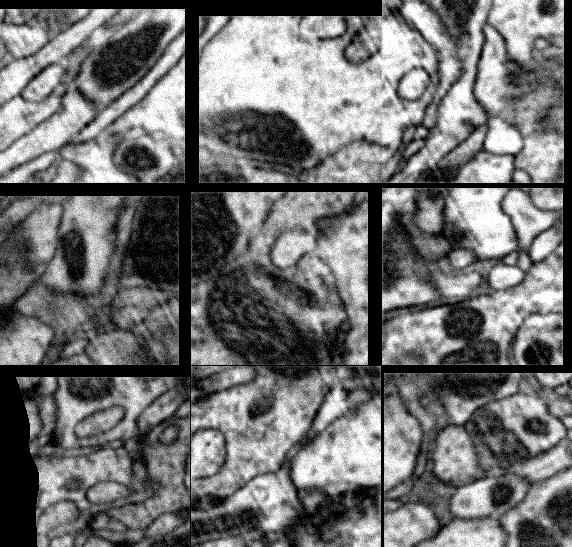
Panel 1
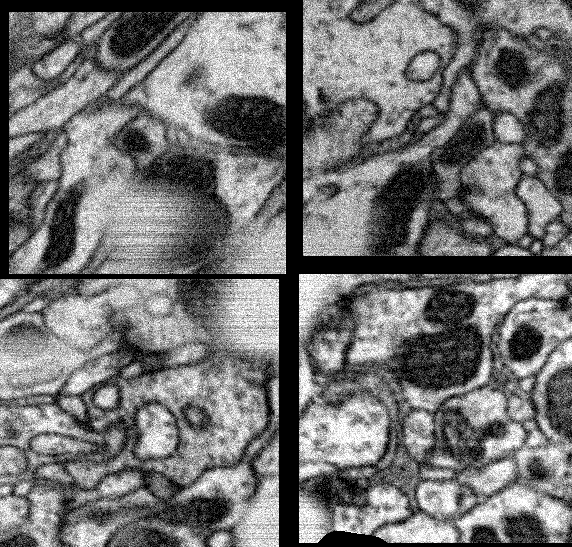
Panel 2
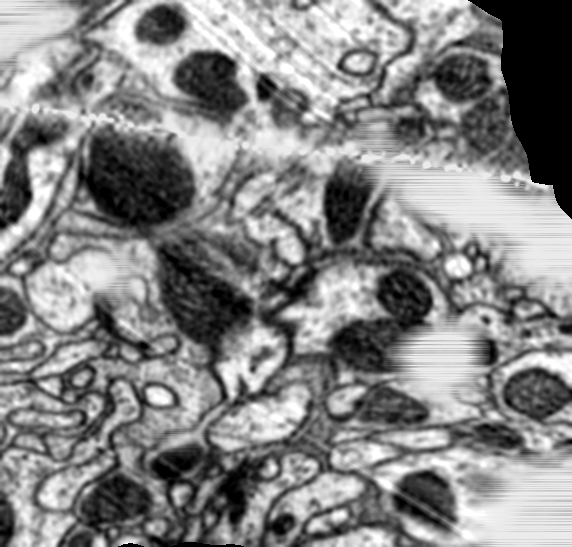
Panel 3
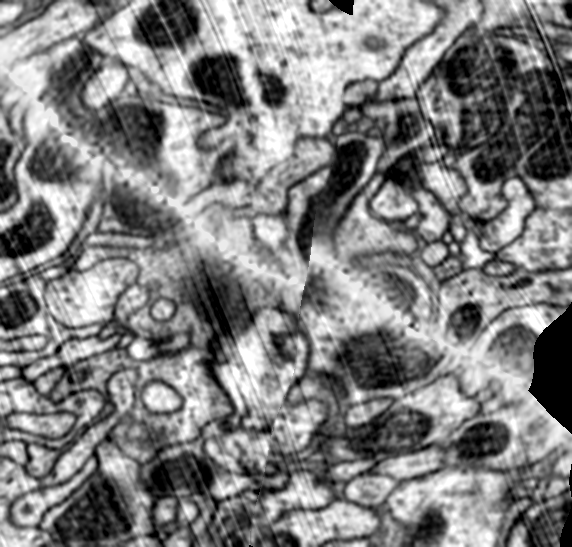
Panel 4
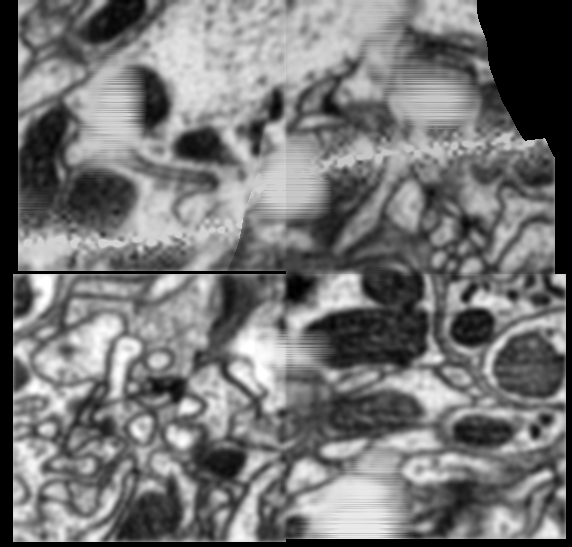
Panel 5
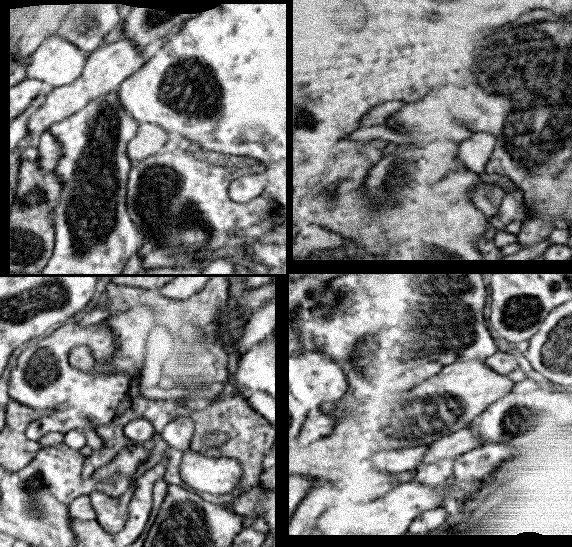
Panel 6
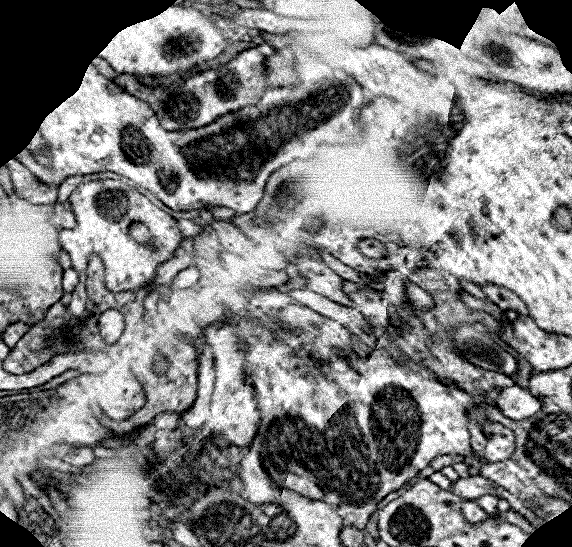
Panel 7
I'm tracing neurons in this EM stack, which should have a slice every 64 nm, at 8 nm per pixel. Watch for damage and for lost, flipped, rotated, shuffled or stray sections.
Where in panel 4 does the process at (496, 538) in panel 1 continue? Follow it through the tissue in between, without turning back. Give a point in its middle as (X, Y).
(300, 534)

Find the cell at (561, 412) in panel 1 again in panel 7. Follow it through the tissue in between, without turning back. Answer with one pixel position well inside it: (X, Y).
(351, 537)

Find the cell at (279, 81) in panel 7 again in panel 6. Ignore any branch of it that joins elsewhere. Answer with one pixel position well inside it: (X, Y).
(51, 153)

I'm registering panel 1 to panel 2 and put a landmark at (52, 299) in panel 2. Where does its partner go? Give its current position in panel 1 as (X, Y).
(99, 337)

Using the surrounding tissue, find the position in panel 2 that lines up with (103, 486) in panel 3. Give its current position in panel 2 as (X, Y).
(138, 529)

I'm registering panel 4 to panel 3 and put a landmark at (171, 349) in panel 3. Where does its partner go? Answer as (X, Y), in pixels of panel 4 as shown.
(181, 342)

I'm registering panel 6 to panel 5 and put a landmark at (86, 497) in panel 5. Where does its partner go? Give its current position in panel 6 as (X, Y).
(111, 514)

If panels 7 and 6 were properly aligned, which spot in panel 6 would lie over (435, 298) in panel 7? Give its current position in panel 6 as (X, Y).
(340, 177)

